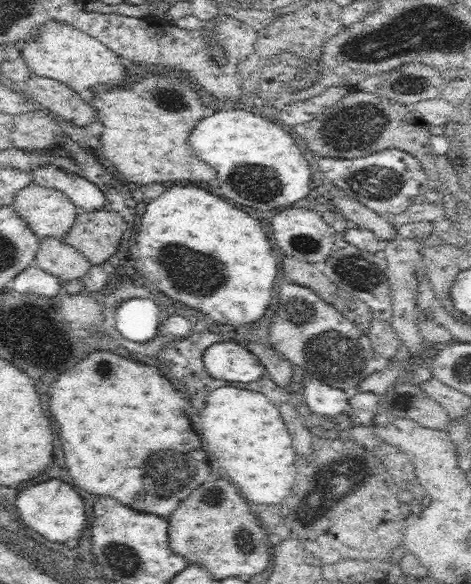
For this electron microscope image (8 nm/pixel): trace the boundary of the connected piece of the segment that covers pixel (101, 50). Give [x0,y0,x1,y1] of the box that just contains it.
[16,18,126,93]

